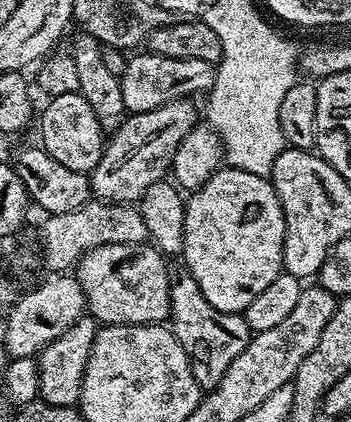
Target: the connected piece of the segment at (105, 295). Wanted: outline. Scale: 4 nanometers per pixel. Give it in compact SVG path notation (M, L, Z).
M150 242L101 245L79 258L73 274L87 298L86 310L100 324L163 325L171 314L167 265L163 252Z

